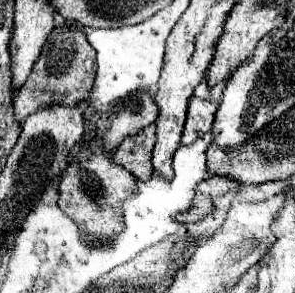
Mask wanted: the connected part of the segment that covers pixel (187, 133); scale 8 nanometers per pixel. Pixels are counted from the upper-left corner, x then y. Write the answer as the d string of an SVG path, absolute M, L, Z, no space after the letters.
M203 99L189 101L187 121L185 121L183 137L181 137L183 145L191 145L193 141L197 141L199 137L203 137L205 133L211 131L211 121L215 117L215 109L217 109L217 105L211 101L203 101Z

